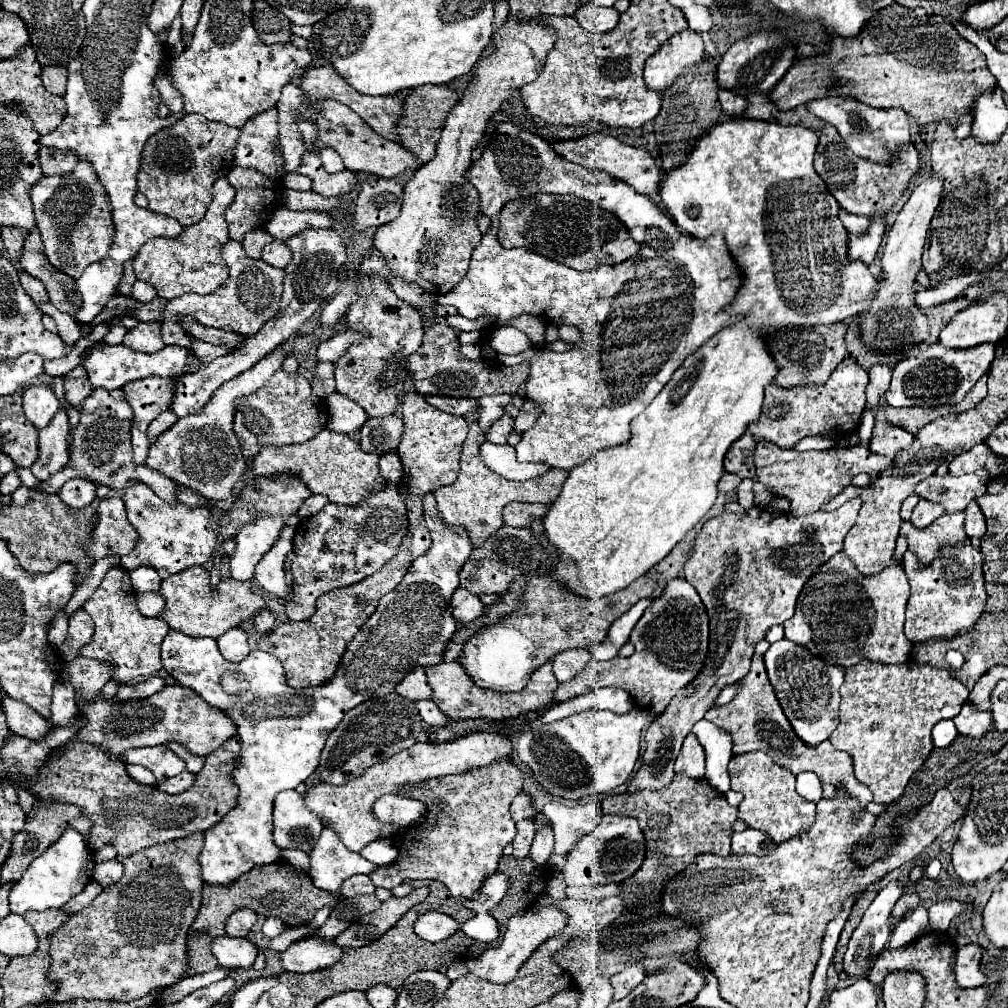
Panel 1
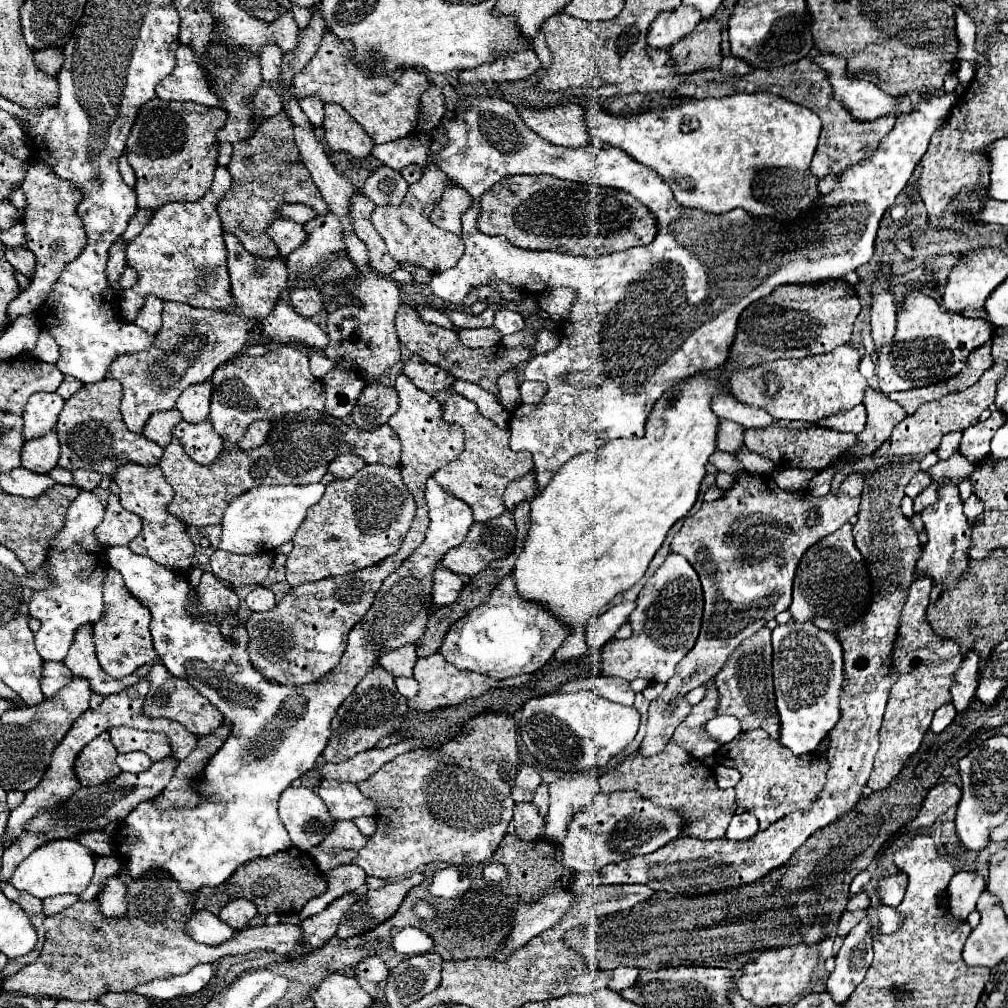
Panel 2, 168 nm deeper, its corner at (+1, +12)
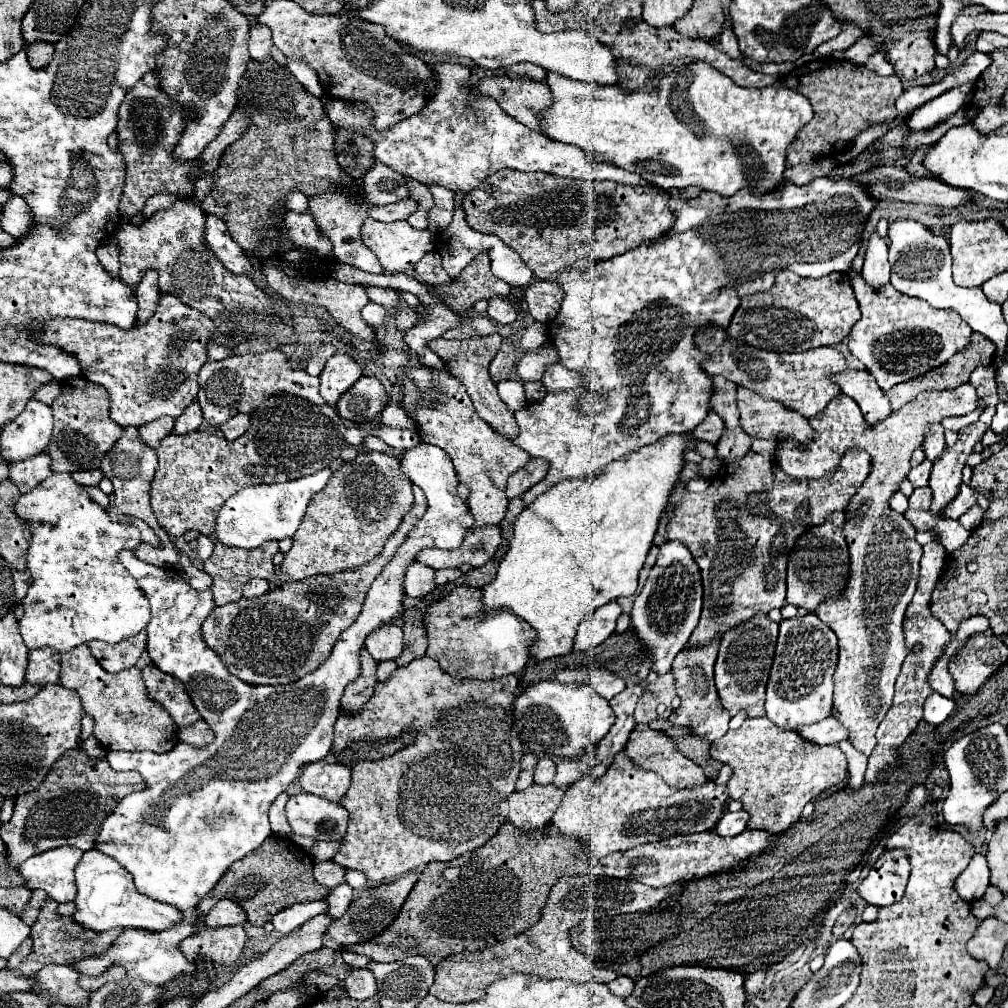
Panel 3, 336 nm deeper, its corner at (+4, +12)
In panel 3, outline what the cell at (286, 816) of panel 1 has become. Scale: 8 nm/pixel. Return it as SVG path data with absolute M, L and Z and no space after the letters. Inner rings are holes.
M294 794L286 802L286 818L294 834L314 840L342 840L346 836L348 812L344 806L314 794Z

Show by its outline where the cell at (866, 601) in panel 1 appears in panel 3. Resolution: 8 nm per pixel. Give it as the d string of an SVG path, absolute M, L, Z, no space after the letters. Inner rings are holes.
M834 512L830 520L820 526L808 528L794 544L794 550L788 556L788 596L786 602L804 608L806 612L816 612L818 604L826 602L828 598L838 598L848 584L850 578L850 554L844 540L844 512Z

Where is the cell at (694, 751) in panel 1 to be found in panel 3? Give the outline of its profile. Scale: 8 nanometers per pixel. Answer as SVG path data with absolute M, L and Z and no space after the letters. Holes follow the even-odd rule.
M712 642L706 648L694 648L694 650L682 650L674 664L672 664L672 674L676 678L676 694L682 698L680 708L676 708L670 714L670 722L680 728L688 728L694 732L694 736L714 742L720 740L728 732L728 722L730 716L720 704L720 696L714 688L714 664L716 664L716 654L718 654L718 642Z

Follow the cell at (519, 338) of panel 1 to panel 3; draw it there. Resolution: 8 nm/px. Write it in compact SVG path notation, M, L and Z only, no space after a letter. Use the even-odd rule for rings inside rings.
M494 296L494 298L490 298L488 300L488 318L498 322L500 326L512 324L518 318L514 302L516 302L516 298L512 298L512 296Z

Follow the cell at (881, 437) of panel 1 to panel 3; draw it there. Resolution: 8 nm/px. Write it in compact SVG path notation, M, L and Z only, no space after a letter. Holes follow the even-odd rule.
M846 368L844 372L834 376L834 382L842 388L842 392L850 398L856 400L860 406L864 420L868 428L874 428L874 424L882 422L886 416L890 416L890 400L886 394L878 388L874 376L866 370L856 370L856 368Z

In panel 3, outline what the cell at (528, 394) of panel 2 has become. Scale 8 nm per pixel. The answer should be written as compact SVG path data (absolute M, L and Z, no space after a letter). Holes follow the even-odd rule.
M546 342L540 350L532 350L528 352L516 366L518 370L518 376L524 380L524 382L540 382L542 380L542 374L544 374L544 368L552 362L556 362L556 348L552 346L552 342Z

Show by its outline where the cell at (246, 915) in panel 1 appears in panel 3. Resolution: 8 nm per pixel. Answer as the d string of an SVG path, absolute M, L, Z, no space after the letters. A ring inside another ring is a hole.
M224 898L220 900L204 918L206 926L208 928L220 928L220 926L236 926L236 924L244 924L248 918L246 918L246 912L242 910L240 904Z

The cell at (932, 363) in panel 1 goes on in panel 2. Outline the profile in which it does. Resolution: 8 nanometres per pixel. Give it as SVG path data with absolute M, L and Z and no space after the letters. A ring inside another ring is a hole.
M911 292L897 310L897 330L889 344L877 352L879 390L883 394L921 388L947 380L961 372L969 352L991 338L991 326L985 320L971 320L955 312L947 312L939 302Z

